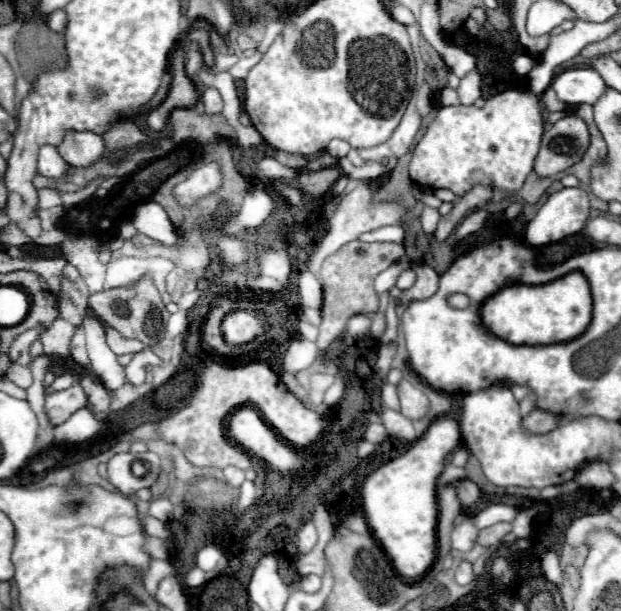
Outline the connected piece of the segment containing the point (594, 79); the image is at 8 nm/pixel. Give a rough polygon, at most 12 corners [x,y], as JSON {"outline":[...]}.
{"outline":[[589,67],[565,69],[551,83],[567,105],[593,105],[605,81]]}

